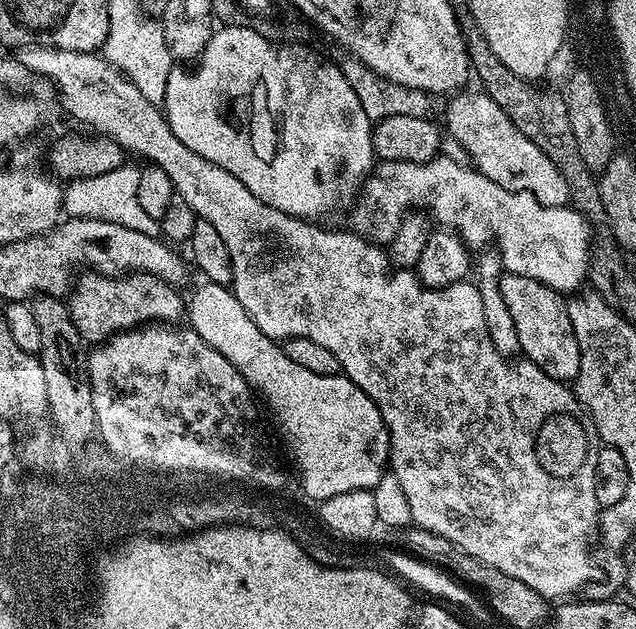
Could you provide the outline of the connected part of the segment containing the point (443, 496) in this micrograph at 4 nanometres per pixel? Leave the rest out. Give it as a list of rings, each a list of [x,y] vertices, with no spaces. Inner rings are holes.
[[[33,47],[23,50],[18,60],[29,74],[45,77],[56,84],[60,92],[60,101],[64,109],[76,121],[85,121],[93,125],[97,134],[114,139],[127,154],[137,153],[140,157],[148,157],[151,164],[158,166],[166,175],[170,175],[170,183],[176,188],[176,196],[186,199],[195,211],[197,218],[210,223],[218,231],[222,243],[226,243],[226,251],[230,251],[232,264],[231,291],[246,307],[246,315],[254,319],[258,331],[262,335],[280,343],[292,337],[313,340],[321,347],[326,347],[338,359],[343,376],[348,377],[378,407],[382,419],[388,428],[388,464],[390,473],[395,477],[398,487],[402,489],[410,505],[410,515],[419,528],[434,531],[434,535],[442,535],[442,539],[450,539],[450,543],[457,545],[466,555],[474,555],[482,563],[490,567],[498,567],[510,579],[518,579],[518,583],[526,583],[538,595],[546,599],[568,599],[585,587],[593,584],[600,573],[596,561],[592,558],[592,536],[597,536],[598,522],[602,517],[602,510],[598,499],[594,499],[594,467],[598,467],[598,451],[602,444],[600,436],[596,434],[594,423],[590,419],[588,410],[576,397],[575,392],[565,382],[550,379],[546,371],[542,371],[527,359],[512,360],[503,357],[494,347],[490,339],[490,331],[486,331],[486,315],[482,311],[482,295],[478,295],[475,284],[471,280],[459,281],[441,289],[431,289],[420,282],[419,277],[410,269],[394,269],[388,263],[388,254],[379,245],[371,244],[367,237],[359,233],[345,231],[335,233],[332,229],[319,229],[319,224],[303,217],[291,217],[286,211],[278,211],[278,207],[270,207],[270,203],[262,203],[258,195],[248,190],[240,179],[234,179],[228,171],[194,155],[190,147],[178,143],[178,135],[170,131],[168,118],[164,116],[161,106],[157,102],[146,99],[134,83],[120,69],[116,69],[103,56],[96,53],[79,53],[78,51],[62,51],[61,49],[47,49]]]

